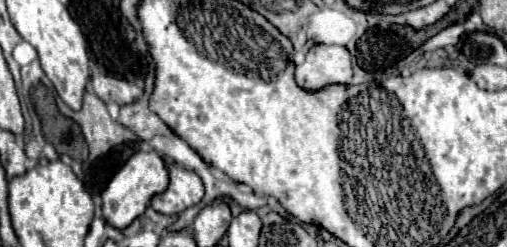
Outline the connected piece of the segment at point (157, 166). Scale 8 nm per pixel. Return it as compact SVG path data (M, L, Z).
M135 152L101 192L103 220L109 226L115 226L119 230L127 228L137 216L145 212L145 208L149 206L149 200L167 188L167 184L169 184L169 172L165 168L165 162L159 158L159 154L157 152Z

